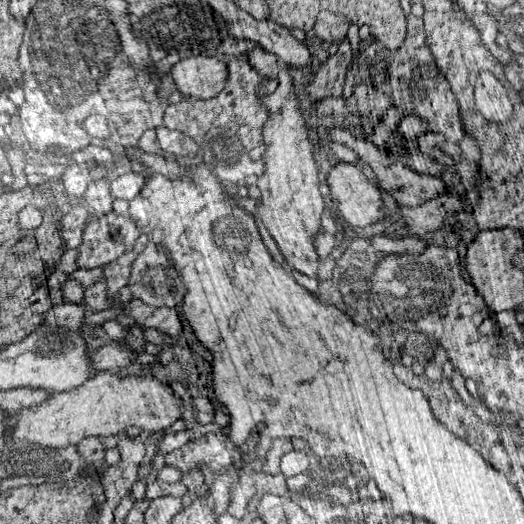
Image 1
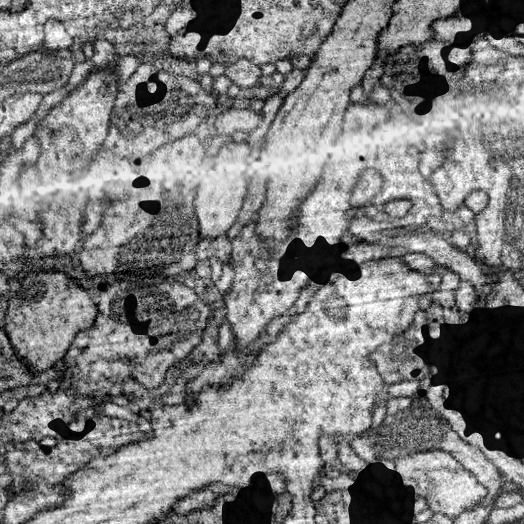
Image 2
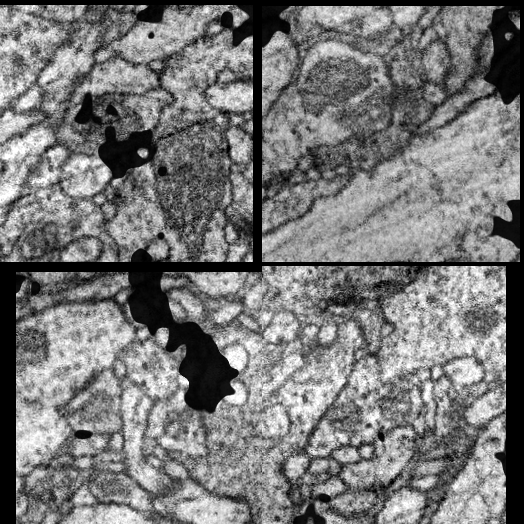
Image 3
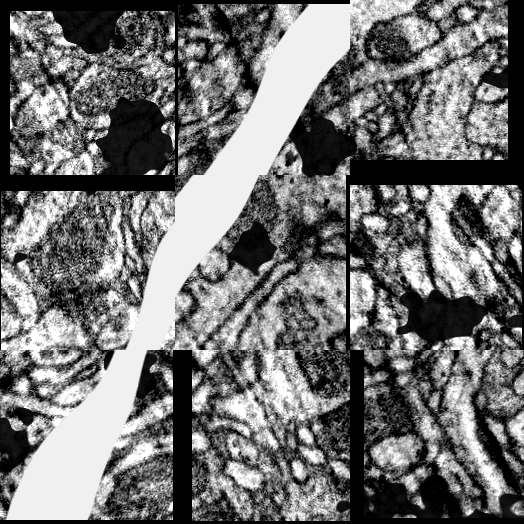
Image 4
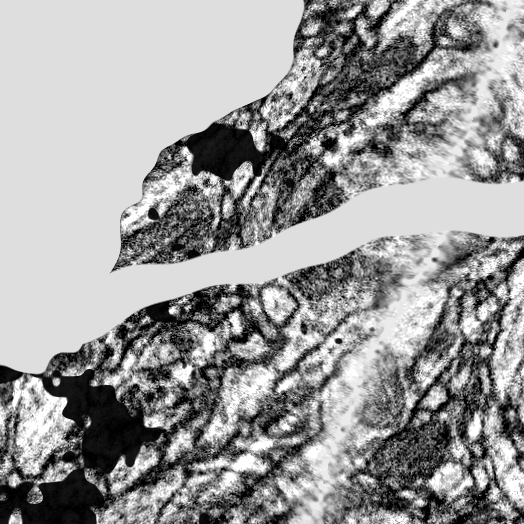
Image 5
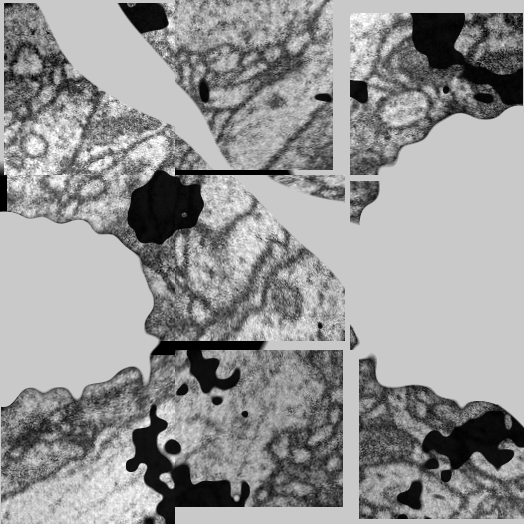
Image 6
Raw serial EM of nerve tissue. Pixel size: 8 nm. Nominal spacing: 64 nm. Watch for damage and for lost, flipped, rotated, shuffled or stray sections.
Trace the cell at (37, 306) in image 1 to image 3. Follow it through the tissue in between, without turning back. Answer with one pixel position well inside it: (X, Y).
(192, 440)

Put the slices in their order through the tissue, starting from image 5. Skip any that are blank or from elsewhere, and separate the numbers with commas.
5, 4, 2, 6, 3, 1

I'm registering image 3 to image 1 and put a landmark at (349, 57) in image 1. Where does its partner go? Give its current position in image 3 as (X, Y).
(433, 399)

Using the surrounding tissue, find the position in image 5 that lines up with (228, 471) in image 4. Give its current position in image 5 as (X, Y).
(287, 523)

